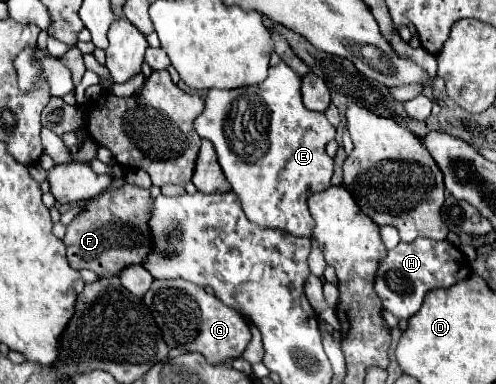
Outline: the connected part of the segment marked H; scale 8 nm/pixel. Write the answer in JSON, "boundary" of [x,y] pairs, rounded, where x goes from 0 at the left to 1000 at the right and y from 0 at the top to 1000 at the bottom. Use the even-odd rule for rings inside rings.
{"boundary":[[[841,617],[829,633],[808,628],[764,685],[756,716],[756,763],[772,784],[772,805],[788,810],[808,836],[833,826],[849,805],[861,758],[881,747],[909,747],[921,732],[942,727],[946,716],[950,701],[938,685],[938,664],[917,638],[909,638],[905,628],[873,628],[873,622]]]}

